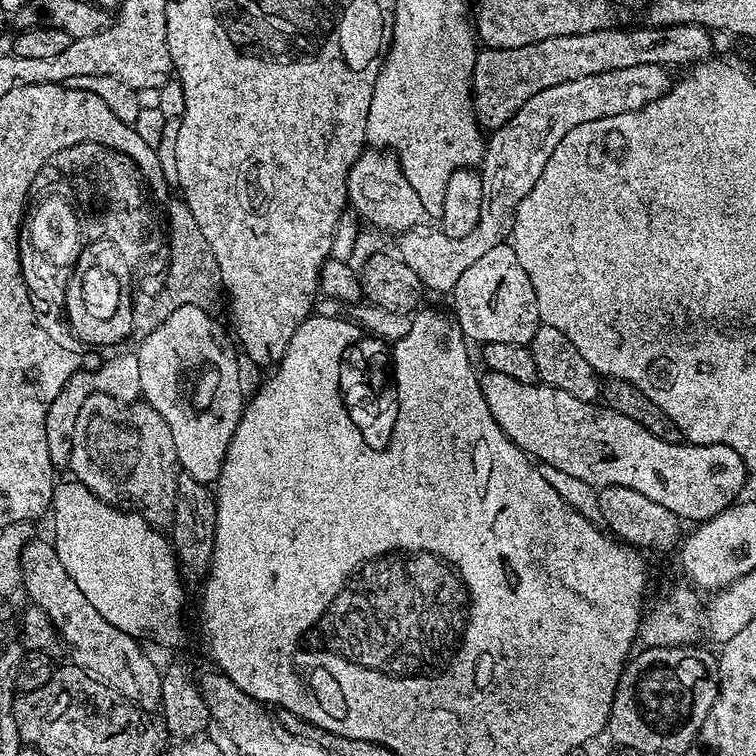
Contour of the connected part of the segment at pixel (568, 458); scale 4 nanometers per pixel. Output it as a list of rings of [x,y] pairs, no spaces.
[[[495,370],[485,373],[480,376],[480,389],[498,426],[502,426],[504,433],[522,451],[527,452],[529,457],[535,458],[541,465],[549,464],[550,467],[565,472],[572,480],[581,480],[584,484],[596,484],[595,486],[630,486],[630,490],[646,494],[646,498],[653,502],[662,502],[666,510],[670,510],[684,522],[703,522],[722,514],[722,510],[731,508],[741,499],[740,491],[743,490],[744,483],[749,483],[748,468],[742,458],[738,458],[736,451],[730,450],[730,446],[663,440],[634,422],[634,418],[626,418],[626,414],[618,414],[613,408],[599,403],[574,398],[574,394],[566,394],[566,390],[551,388],[550,385],[539,382],[528,384],[529,382],[516,380],[510,374]]]

